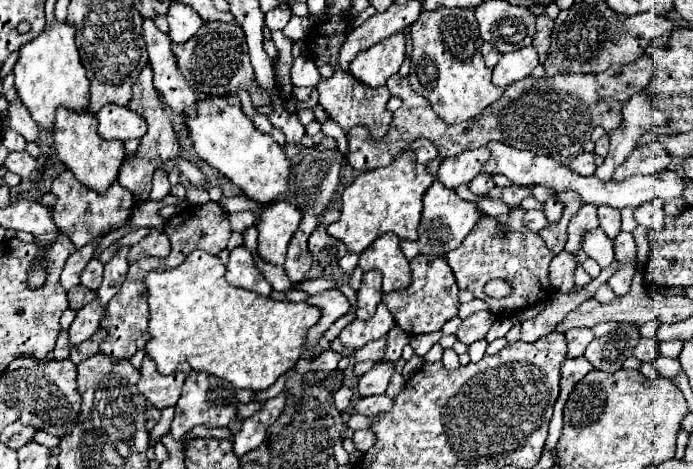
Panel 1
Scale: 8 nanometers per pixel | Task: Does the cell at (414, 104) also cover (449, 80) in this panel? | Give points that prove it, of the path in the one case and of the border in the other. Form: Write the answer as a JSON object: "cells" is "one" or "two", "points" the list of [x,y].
{"cells":"two","points":[[408,77],[411,86],[421,96],[429,100],[436,115],[439,115],[440,119],[445,120],[449,124],[472,120],[502,96]]}

